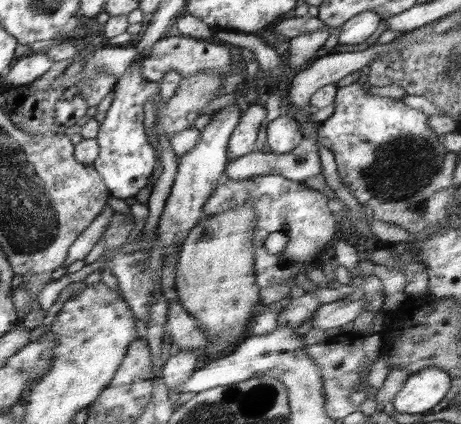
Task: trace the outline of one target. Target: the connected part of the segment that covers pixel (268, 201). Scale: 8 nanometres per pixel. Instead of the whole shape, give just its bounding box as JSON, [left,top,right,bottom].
[203,174,336,288]

